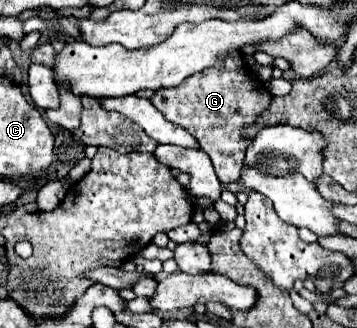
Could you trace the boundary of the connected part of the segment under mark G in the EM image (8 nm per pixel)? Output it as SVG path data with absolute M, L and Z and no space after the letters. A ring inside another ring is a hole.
M233 52L233 56L225 56L217 68L205 68L205 72L183 80L177 88L157 90L151 98L155 108L165 114L165 118L195 136L201 148L213 160L217 178L221 182L237 182L239 172L243 168L245 148L249 140L243 138L245 128L257 124L259 116L269 108L273 96L269 94L265 84L259 84L257 76L245 64L243 54Z

